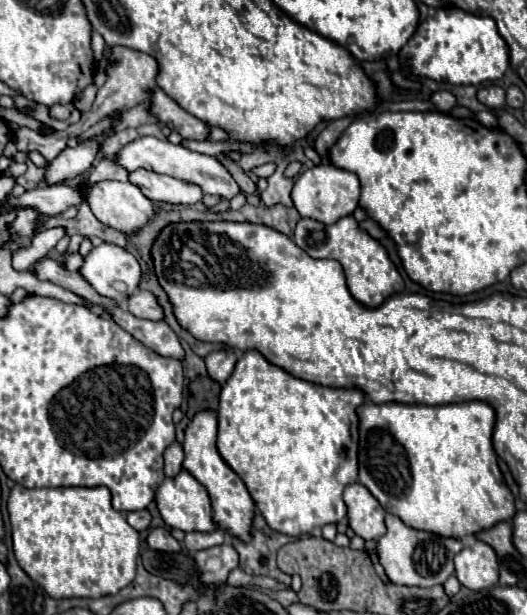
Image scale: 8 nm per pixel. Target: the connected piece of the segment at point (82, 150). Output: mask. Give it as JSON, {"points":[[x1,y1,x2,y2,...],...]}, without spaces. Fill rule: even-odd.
{"points":[[85,141,73,149,63,149,47,171,47,183,57,183,63,179,71,179,83,171,87,171,93,163,93,157,99,151,99,141]]}

